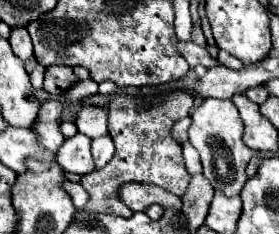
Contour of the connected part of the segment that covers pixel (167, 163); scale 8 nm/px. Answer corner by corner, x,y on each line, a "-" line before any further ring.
168,92
164,102
154,102
146,108
146,100
142,96
114,94
110,100
110,138
114,140
116,154
112,160
86,176
82,176
82,186
90,192
90,204
86,204
84,212
92,216
96,214
113,214
130,218
132,212
118,198
118,188
124,182
142,182
156,184
176,196
184,196
190,176
184,168
182,146
172,138
172,126
180,118
188,116
194,106
194,98
188,92

